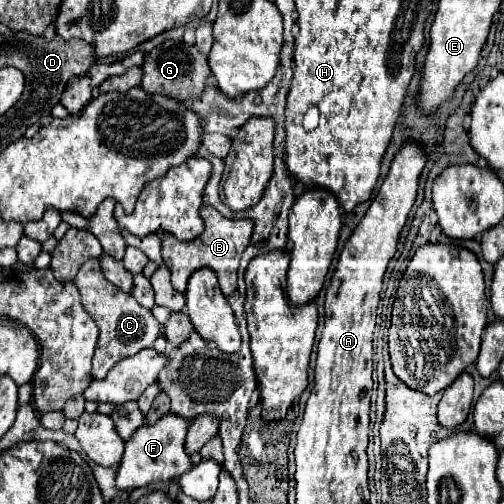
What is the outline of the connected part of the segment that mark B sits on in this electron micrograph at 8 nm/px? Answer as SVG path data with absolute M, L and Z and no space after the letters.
M201 207L201 219L205 223L205 229L197 239L189 243L181 243L171 233L163 235L163 261L169 267L171 283L179 293L185 291L187 279L197 267L209 267L217 273L223 295L229 297L237 289L237 267L239 267L241 253L249 245L249 239L253 233L253 221L251 219L227 219L215 207Z

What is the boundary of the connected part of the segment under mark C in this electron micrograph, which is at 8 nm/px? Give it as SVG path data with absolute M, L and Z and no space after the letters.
M91 257L87 259L81 269L77 271L73 283L79 289L81 295L81 305L83 309L91 315L91 319L97 323L99 327L99 341L97 341L97 349L95 349L95 357L93 357L93 377L95 379L103 379L107 377L107 373L123 359L129 355L139 353L145 347L151 347L155 343L155 339L161 333L161 323L153 317L153 313L149 309L143 309L133 295L127 295L123 291L119 291L115 285L111 285L101 271L101 263L99 257Z

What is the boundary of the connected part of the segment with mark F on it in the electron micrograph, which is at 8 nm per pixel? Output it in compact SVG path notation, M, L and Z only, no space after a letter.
M163 415L155 425L143 425L135 435L125 443L125 453L117 471L117 489L137 489L157 481L173 481L187 473L193 463L185 453L185 437L187 437L187 421L179 415Z

